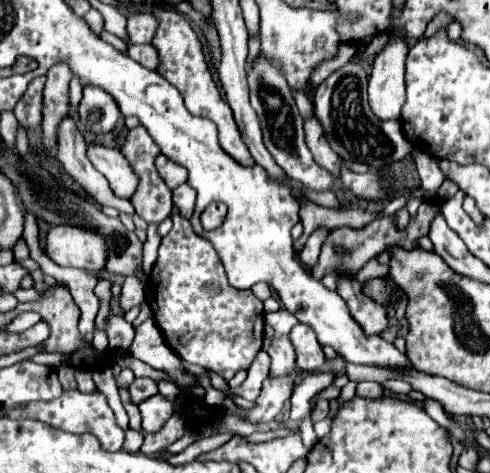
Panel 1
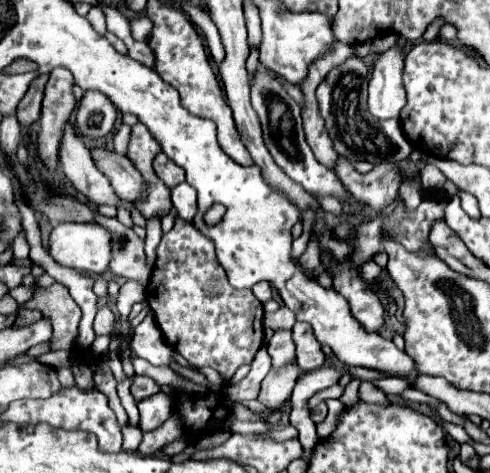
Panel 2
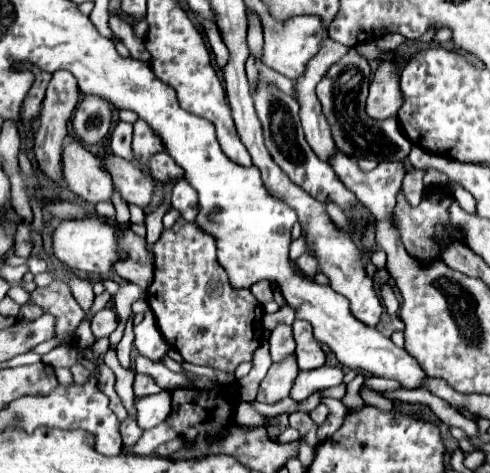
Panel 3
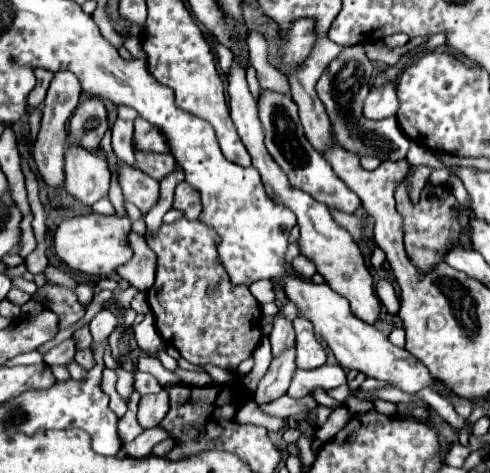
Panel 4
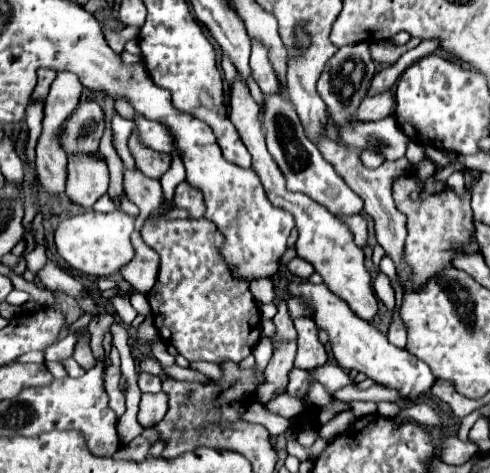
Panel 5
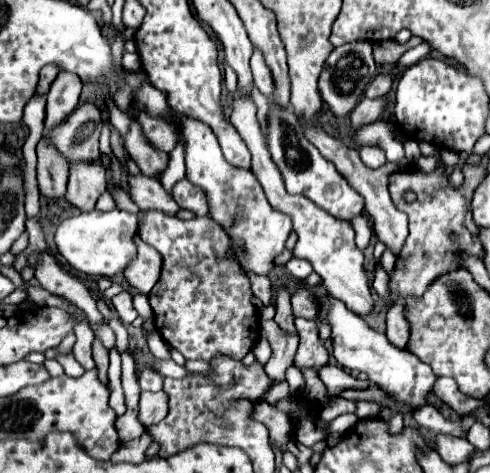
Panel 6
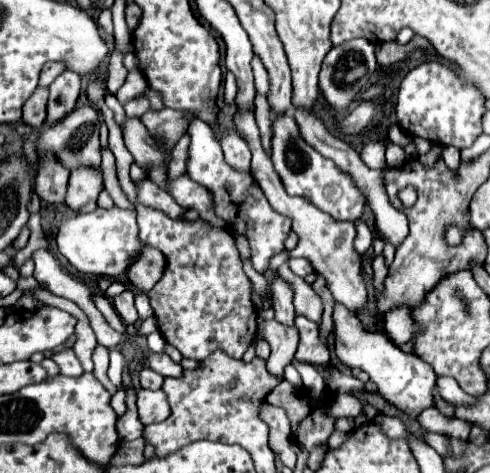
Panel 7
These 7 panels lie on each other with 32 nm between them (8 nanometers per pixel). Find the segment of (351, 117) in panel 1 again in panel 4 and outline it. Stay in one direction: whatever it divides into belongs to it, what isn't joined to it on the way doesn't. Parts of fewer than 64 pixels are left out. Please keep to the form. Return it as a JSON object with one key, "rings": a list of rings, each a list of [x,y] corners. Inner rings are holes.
{"rings":[[[364,44],[346,46],[344,52],[340,52],[340,56],[336,56],[336,60],[332,60],[332,64],[328,64],[328,68],[324,70],[324,76],[316,84],[316,92],[326,106],[328,118],[336,132],[336,142],[340,146],[344,146],[346,150],[350,150],[358,156],[372,154],[382,160],[402,160],[402,158],[406,158],[410,140],[400,130],[396,118],[366,120],[362,116],[362,104],[364,104],[366,92],[370,92],[372,76],[374,76],[374,66],[366,56]]]}

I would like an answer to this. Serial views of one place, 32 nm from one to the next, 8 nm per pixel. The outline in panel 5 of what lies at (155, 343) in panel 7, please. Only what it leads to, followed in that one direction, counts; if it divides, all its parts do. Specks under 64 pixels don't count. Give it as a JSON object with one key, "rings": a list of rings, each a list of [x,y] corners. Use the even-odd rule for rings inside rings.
{"rings":[[[157,336],[155,340],[151,343],[152,356],[158,360],[162,366],[171,366],[175,363],[175,359],[167,351],[166,343]]]}

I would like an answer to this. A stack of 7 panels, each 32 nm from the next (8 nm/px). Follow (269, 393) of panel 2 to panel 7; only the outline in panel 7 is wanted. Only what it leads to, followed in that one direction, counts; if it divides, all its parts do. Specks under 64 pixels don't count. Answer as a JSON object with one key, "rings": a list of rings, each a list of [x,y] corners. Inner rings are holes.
{"rings":[[[276,320],[264,324],[264,340],[268,340],[272,354],[268,358],[268,370],[282,376],[284,366],[292,362],[298,348],[298,330],[294,326],[284,326]]]}

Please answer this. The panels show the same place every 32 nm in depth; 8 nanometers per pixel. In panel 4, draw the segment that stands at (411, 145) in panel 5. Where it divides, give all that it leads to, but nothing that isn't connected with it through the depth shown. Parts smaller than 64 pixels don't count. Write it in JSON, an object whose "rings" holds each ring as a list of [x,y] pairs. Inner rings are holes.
{"rings":[[[410,144],[410,150],[408,150],[408,162],[412,166],[432,166],[432,168],[440,168],[440,160],[434,158],[426,148],[418,146],[418,144]]]}

